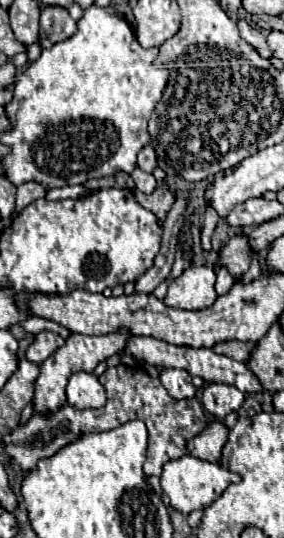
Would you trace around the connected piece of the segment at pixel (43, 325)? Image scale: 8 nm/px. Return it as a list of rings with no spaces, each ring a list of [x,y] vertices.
[[[36,315],[26,317],[26,319],[20,323],[20,327],[22,327],[28,335],[34,335],[34,333],[40,333],[40,331],[54,331],[54,333],[60,333],[64,339],[70,335],[70,331],[68,331],[68,329],[64,329],[64,327],[60,327],[60,325],[52,323],[52,321],[40,319],[40,317],[36,317]]]

